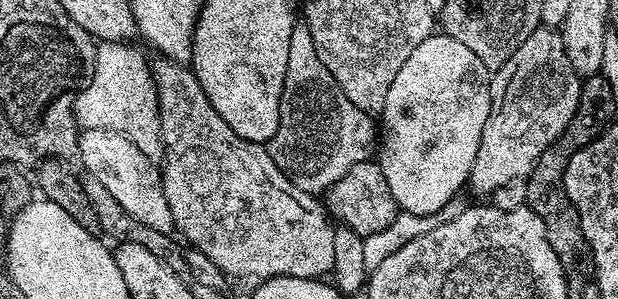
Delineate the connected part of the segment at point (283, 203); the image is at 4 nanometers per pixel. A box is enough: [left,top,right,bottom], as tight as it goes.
[150,57,335,281]

